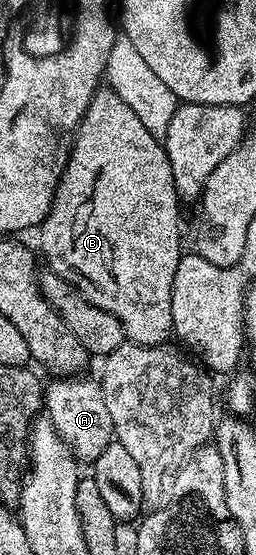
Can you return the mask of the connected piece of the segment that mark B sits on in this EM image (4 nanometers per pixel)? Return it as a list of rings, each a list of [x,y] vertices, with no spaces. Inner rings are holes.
[[[101,87],[96,90],[95,95],[93,95],[90,99],[90,105],[86,107],[86,111],[82,115],[80,125],[76,129],[76,136],[72,138],[72,153],[68,157],[68,162],[66,163],[66,167],[64,168],[64,174],[62,175],[62,179],[60,180],[58,187],[56,188],[56,194],[54,195],[54,199],[52,200],[52,206],[50,207],[50,211],[46,215],[46,219],[40,226],[38,226],[41,249],[39,249],[39,252],[42,254],[42,257],[42,252],[44,252],[44,257],[46,260],[48,260],[47,268],[51,270],[51,272],[57,273],[58,276],[62,279],[66,279],[66,283],[70,283],[75,289],[79,291],[80,294],[82,294],[82,296],[84,296],[86,299],[90,299],[90,303],[94,303],[96,307],[102,307],[102,311],[110,311],[110,315],[114,315],[114,317],[118,319],[118,323],[122,323],[122,327],[124,328],[124,336],[129,342],[131,342],[131,344],[164,345],[165,342],[167,342],[167,337],[169,336],[171,338],[174,333],[171,317],[171,288],[174,286],[174,273],[178,268],[179,259],[182,254],[182,248],[180,248],[180,204],[182,204],[182,201],[176,191],[174,175],[172,174],[172,164],[170,163],[170,159],[168,158],[167,151],[164,150],[161,138],[150,135],[150,131],[146,131],[146,126],[144,126],[142,122],[140,122],[138,115],[134,115],[133,109],[131,109],[126,103],[124,103],[112,88]]]

